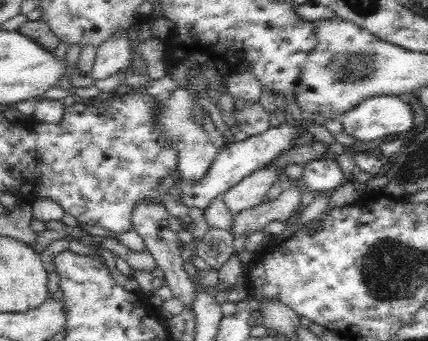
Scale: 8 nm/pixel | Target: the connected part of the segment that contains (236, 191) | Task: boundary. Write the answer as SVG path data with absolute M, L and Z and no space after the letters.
M264 167L254 170L250 176L242 178L236 186L231 186L230 190L223 193L224 203L232 214L236 214L244 209L252 208L265 201L268 190L274 184L282 184L278 167Z

